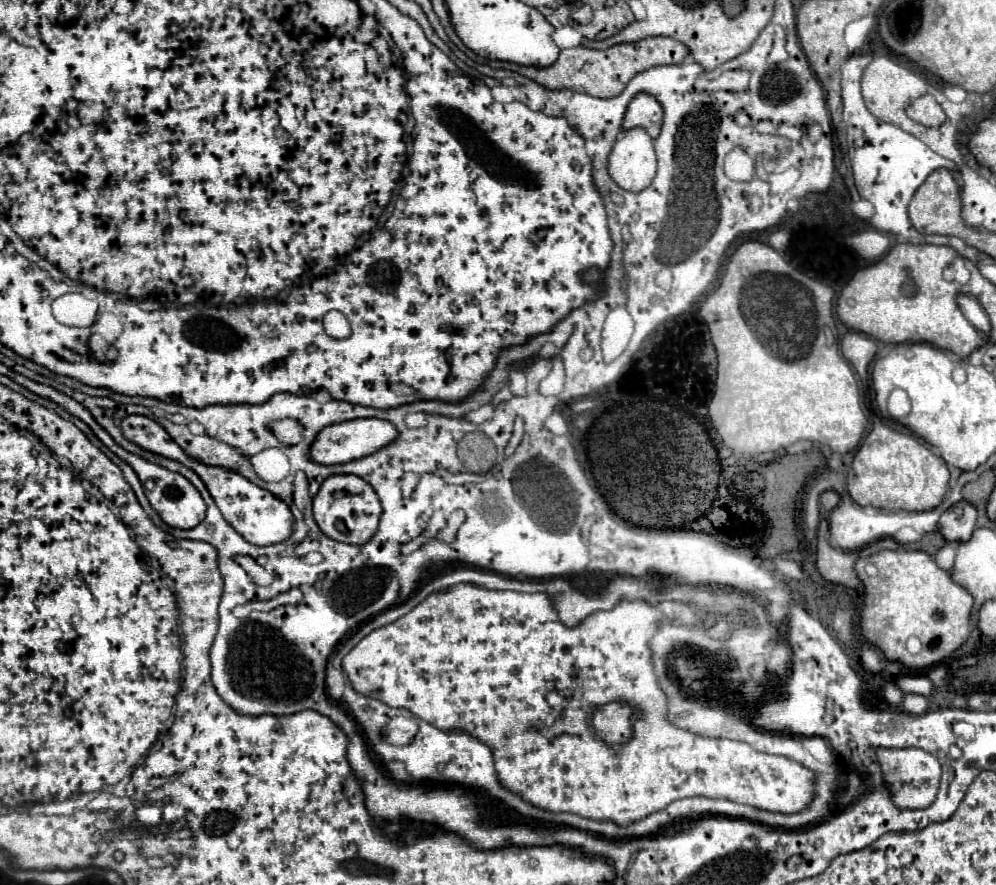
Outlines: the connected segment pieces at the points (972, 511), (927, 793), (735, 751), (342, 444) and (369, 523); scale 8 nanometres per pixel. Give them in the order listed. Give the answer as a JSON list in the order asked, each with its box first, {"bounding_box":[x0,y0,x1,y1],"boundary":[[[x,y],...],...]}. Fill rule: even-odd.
[{"bounding_box":[938,502,976,542],"boundary":[[[960,502],[958,508],[962,510],[962,516],[956,516],[952,512],[954,508],[946,510],[938,522],[938,532],[944,536],[946,542],[968,542],[974,526],[976,526],[976,508],[970,506],[968,502]]]},{"bounding_box":[876,748,940,810],"boundary":[[[878,748],[876,750],[878,762],[882,766],[884,774],[884,784],[890,790],[890,800],[898,810],[920,810],[928,808],[936,800],[938,792],[938,782],[940,782],[940,762],[936,756],[920,750],[920,748],[902,748],[902,750],[892,750],[892,748]]]},{"bounding_box":[342,584,814,826],"boundary":[[[458,584],[446,592],[428,596],[406,616],[370,632],[344,656],[342,668],[356,692],[392,708],[406,708],[416,718],[440,730],[468,730],[492,746],[502,786],[544,810],[572,812],[592,820],[612,820],[620,822],[620,826],[636,822],[636,818],[644,818],[644,814],[662,810],[670,802],[686,796],[728,798],[782,814],[804,810],[814,798],[814,776],[808,768],[782,756],[762,754],[744,742],[688,734],[666,720],[666,696],[658,688],[648,650],[648,640],[654,636],[662,618],[670,618],[676,624],[694,624],[700,620],[692,608],[680,602],[650,606],[642,600],[622,600],[614,610],[596,612],[578,627],[564,628],[546,594],[496,592],[472,584]],[[610,700],[624,700],[640,710],[640,716],[632,720],[634,738],[620,751],[594,740],[590,726],[592,708]],[[546,702],[552,712],[546,712],[544,720],[538,720],[534,726],[526,710],[544,708]],[[558,746],[568,748],[568,754],[562,756],[564,760],[556,758],[560,756]]]},{"bounding_box":[310,418,398,464],"boundary":[[[364,418],[364,420],[348,420],[340,424],[326,426],[324,430],[318,432],[310,446],[310,458],[318,464],[342,464],[350,460],[358,460],[362,456],[368,456],[380,448],[384,448],[388,442],[392,442],[398,436],[394,424],[388,420],[378,420],[378,418]]]},{"bounding_box":[314,474,382,544],"boundary":[[[336,474],[322,482],[318,494],[314,496],[314,520],[318,528],[332,540],[346,544],[364,544],[368,542],[380,520],[382,508],[376,492],[368,482],[352,474]]]}]

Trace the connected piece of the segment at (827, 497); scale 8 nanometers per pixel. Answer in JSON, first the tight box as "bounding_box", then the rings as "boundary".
{"bounding_box":[820,490,840,514],"boundary":[[[832,490],[824,492],[824,494],[820,496],[820,504],[822,504],[822,514],[830,512],[832,508],[836,508],[836,506],[838,506],[838,502],[840,502],[840,496],[838,496],[836,492],[832,492]]]}

